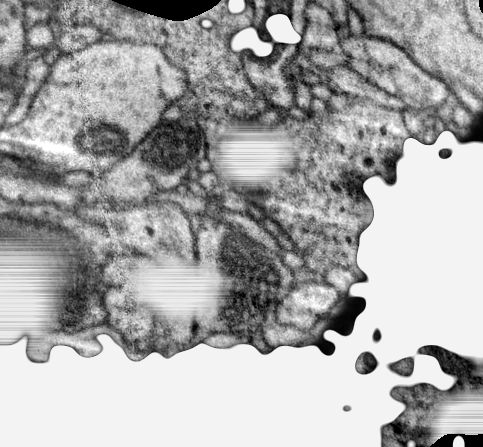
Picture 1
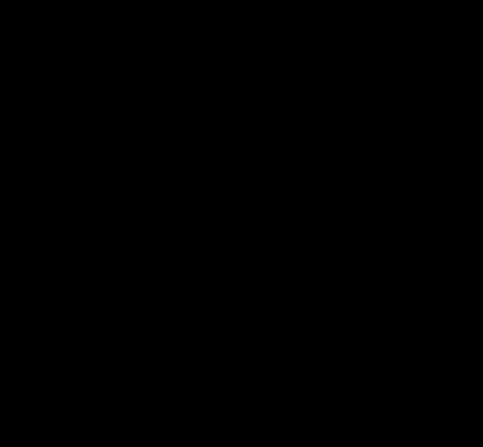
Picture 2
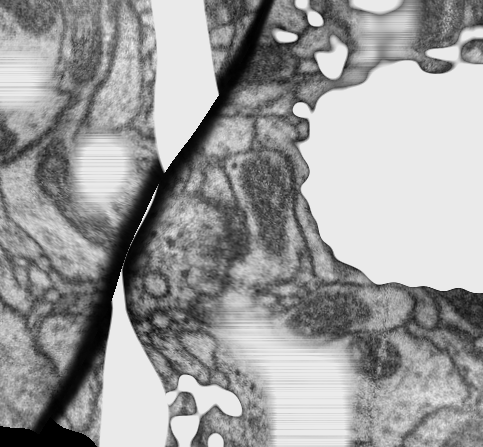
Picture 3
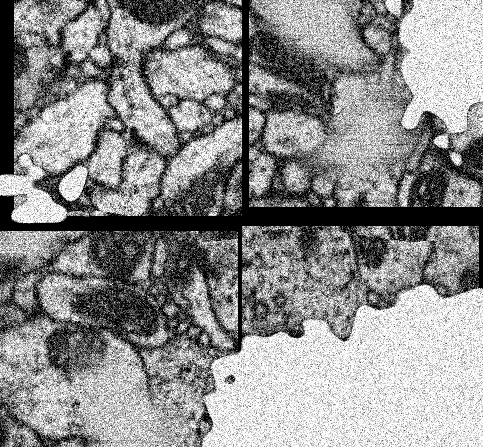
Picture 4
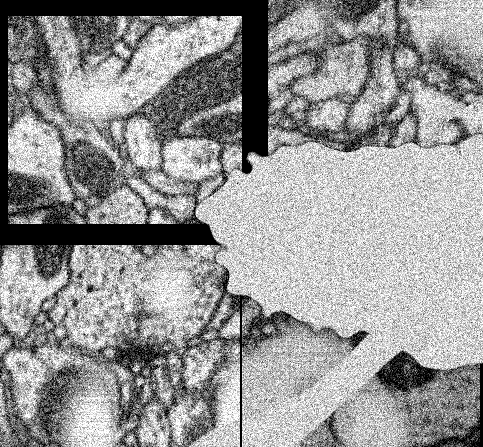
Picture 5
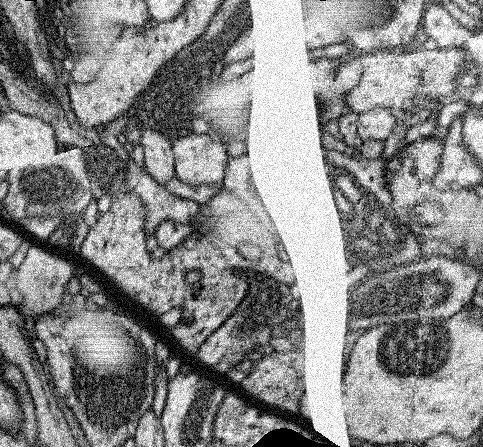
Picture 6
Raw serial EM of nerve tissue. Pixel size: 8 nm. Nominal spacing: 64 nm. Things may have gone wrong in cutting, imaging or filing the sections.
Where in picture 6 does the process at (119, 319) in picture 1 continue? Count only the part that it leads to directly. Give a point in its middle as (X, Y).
(458, 170)

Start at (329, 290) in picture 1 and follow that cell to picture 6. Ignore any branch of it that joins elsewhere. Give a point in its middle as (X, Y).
(196, 159)

